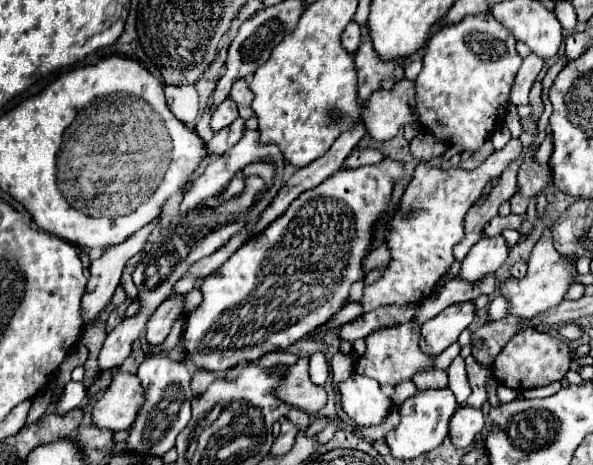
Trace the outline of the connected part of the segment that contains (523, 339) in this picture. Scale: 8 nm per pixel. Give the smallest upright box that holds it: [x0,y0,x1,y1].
[494,328,572,392]

